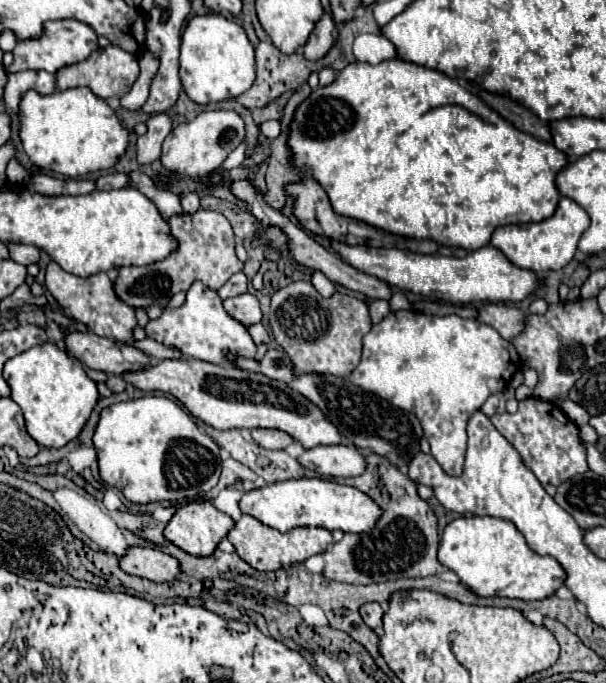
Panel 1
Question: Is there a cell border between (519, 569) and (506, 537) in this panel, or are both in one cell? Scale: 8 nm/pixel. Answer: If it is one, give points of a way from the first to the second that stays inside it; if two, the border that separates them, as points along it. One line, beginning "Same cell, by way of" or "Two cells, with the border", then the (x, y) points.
Same cell, by way of (523, 552)

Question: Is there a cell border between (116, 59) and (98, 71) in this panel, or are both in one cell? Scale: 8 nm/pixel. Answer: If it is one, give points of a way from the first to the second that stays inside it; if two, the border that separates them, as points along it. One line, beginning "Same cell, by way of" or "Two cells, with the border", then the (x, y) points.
Same cell, by way of (107, 66)

